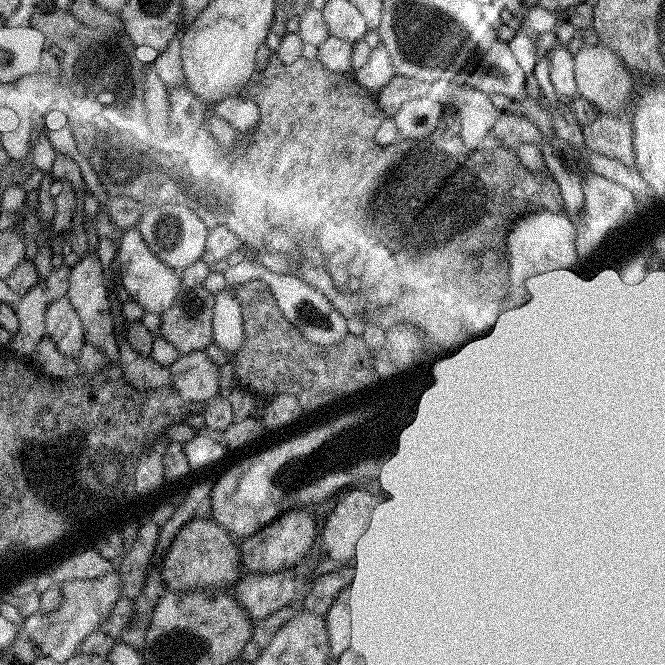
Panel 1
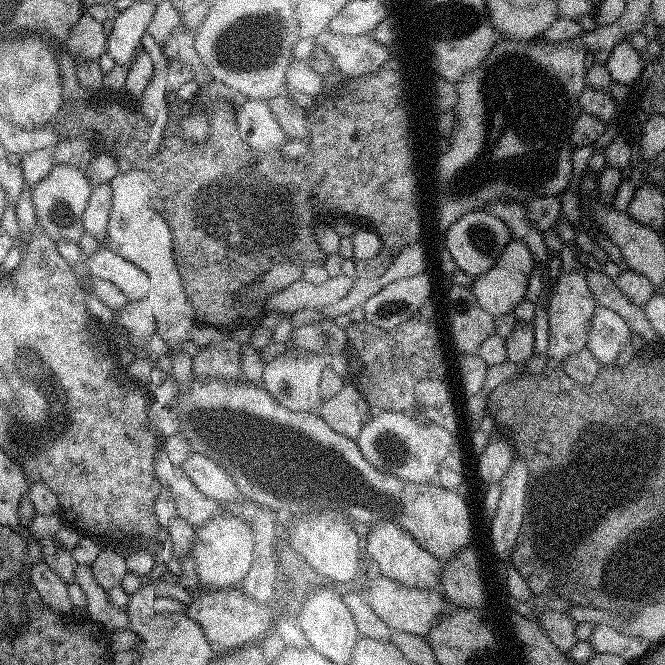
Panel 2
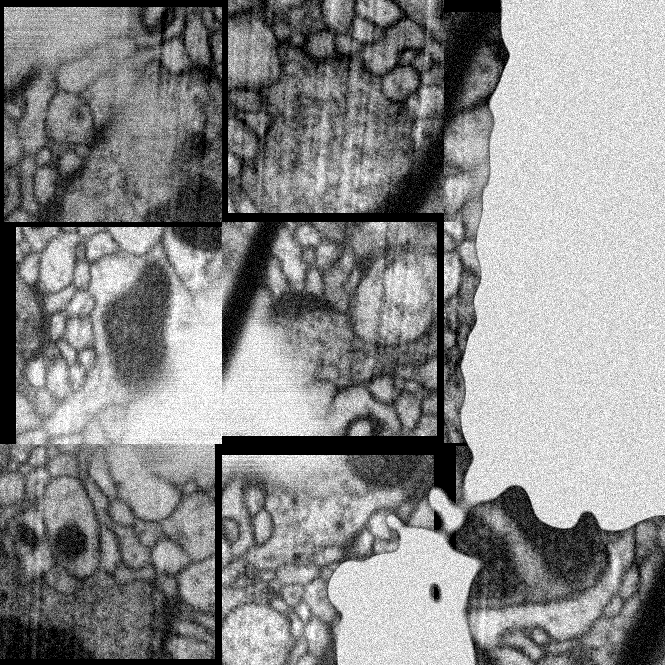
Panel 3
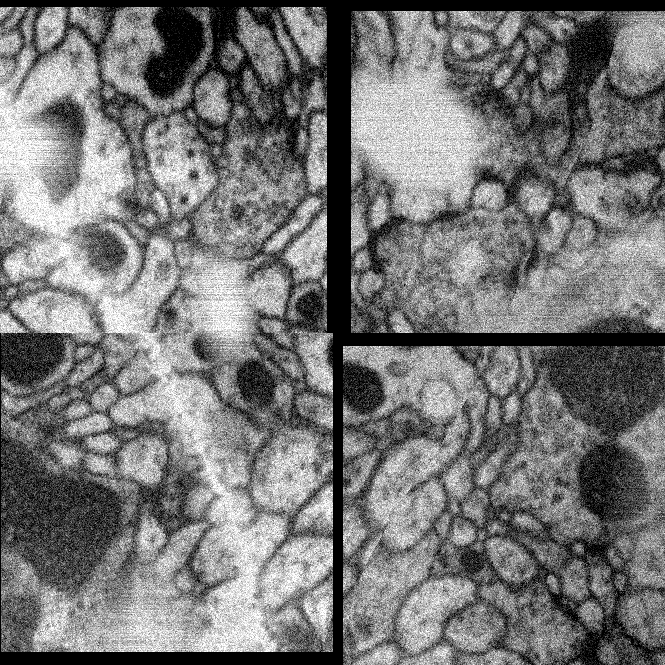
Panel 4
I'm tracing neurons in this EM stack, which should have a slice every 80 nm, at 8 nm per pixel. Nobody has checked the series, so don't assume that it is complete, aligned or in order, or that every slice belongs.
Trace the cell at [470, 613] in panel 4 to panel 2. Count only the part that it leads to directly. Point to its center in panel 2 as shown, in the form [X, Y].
[167, 648]

